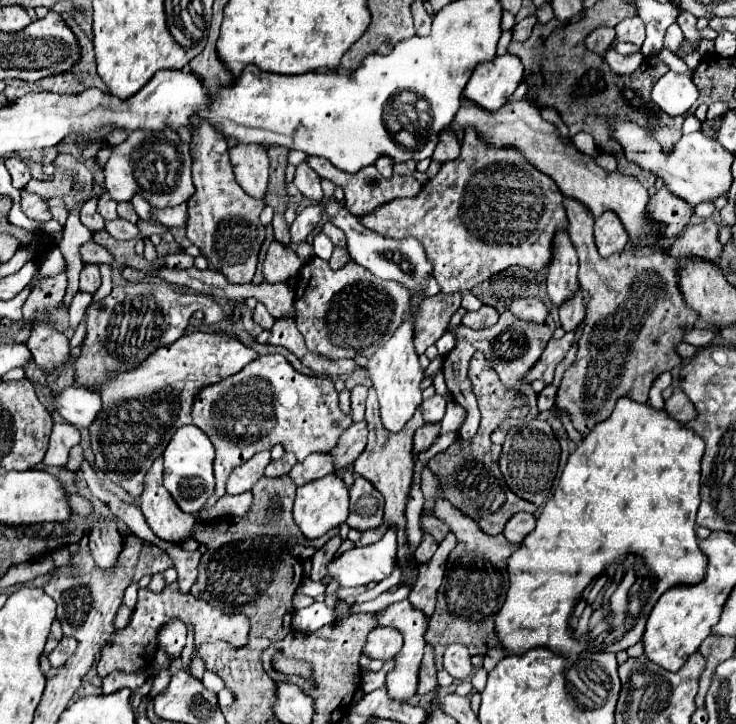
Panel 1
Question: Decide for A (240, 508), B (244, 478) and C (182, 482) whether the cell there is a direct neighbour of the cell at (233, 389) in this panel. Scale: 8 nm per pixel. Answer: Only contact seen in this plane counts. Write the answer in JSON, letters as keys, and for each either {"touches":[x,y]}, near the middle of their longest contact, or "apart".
{"A":{"touches":[218,498]},"B":{"touches":[239,466]},"C":{"touches":[213,459]}}

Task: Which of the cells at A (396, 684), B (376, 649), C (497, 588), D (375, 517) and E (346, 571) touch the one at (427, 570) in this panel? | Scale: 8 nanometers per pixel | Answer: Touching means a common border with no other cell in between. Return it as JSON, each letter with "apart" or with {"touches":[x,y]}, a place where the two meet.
{"A":{"touches":[418,609]},"B":"apart","C":{"touches":[444,572]},"D":"apart","E":"apart"}

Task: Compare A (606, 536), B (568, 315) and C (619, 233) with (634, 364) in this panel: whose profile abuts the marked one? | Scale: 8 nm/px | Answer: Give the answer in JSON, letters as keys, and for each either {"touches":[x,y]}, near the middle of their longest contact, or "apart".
{"A":{"touches":[613,411]},"B":{"touches":[584,310]},"C":{"touches":[597,247]}}

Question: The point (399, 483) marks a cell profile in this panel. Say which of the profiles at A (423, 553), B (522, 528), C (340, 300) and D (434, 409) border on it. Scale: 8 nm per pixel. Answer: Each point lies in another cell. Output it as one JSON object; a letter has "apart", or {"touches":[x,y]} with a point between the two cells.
{"A":{"touches":[414,558]},"B":"apart","C":"apart","D":{"touches":[421,415]}}

